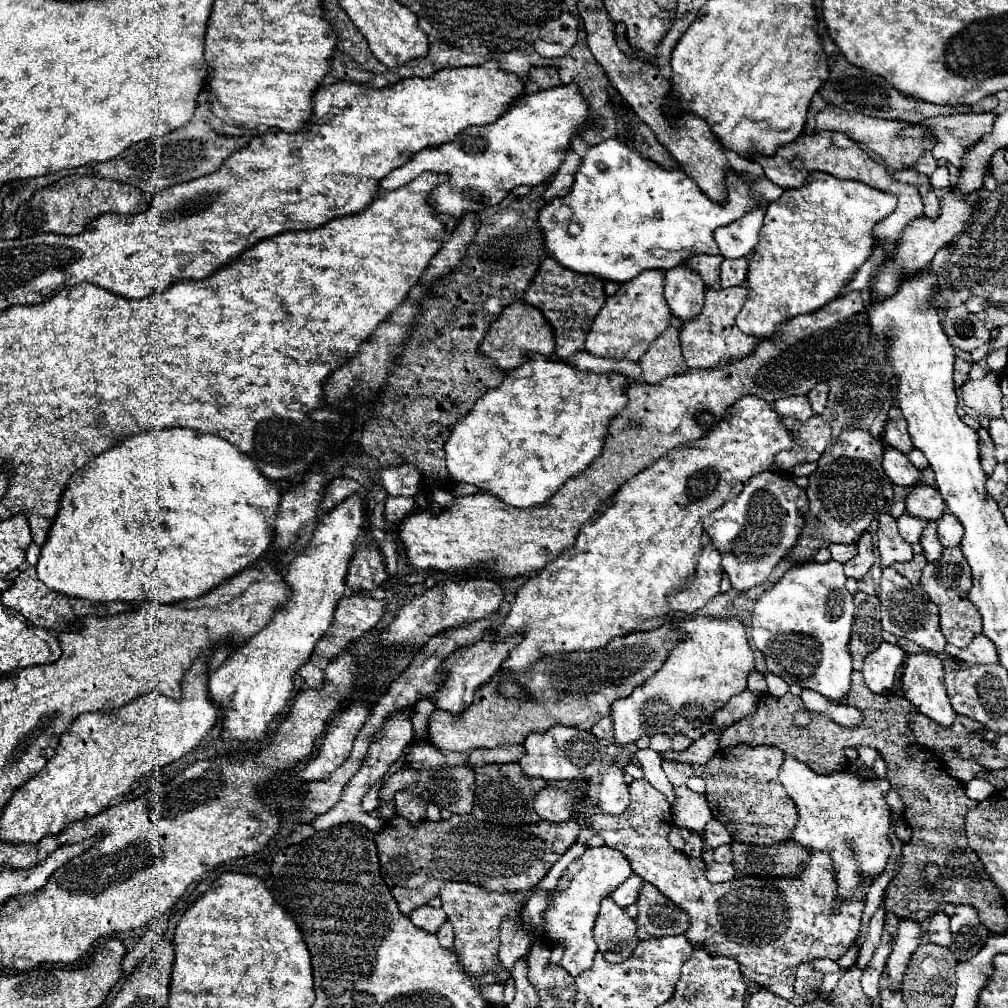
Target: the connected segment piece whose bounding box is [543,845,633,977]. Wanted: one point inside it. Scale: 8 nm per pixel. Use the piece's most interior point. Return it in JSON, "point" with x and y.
{"point":[568,922]}

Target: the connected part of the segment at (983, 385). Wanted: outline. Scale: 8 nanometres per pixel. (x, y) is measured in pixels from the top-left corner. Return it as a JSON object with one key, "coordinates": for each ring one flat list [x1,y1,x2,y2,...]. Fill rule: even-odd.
{"coordinates":[[989,373,979,381,965,381,959,391,967,407,987,415,989,419,1001,417,1001,387,997,375]]}

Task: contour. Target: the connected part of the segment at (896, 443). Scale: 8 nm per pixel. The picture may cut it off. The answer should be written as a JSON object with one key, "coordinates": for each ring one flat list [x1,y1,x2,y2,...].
{"coordinates":[[889,419,883,431,883,437,887,441,887,445,899,449,901,453,909,453,913,449,911,437,907,433,907,425,903,419]]}

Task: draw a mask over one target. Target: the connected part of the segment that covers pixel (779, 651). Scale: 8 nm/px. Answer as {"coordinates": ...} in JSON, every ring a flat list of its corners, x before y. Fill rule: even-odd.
{"coordinates":[[805,561,791,567,771,589,767,589,755,603,751,613,751,637,755,647,765,655,767,671,779,675,789,685,799,685,801,689,813,689,827,699,843,699,851,687,851,655,849,637,853,621,853,597,845,589,843,565,837,561,817,563]]}

